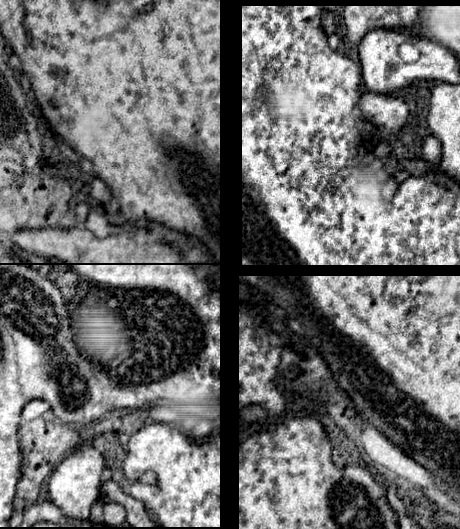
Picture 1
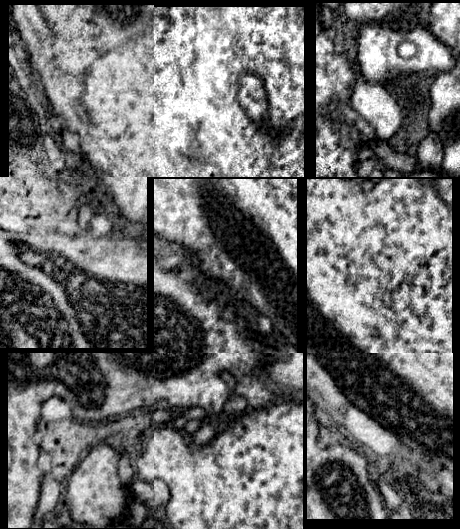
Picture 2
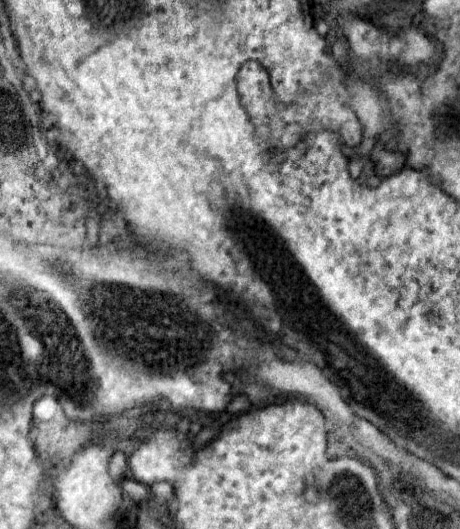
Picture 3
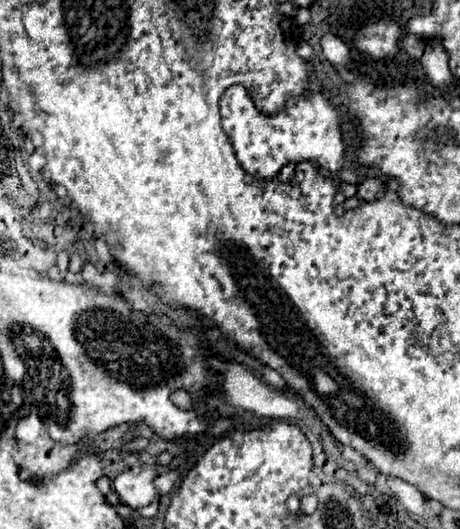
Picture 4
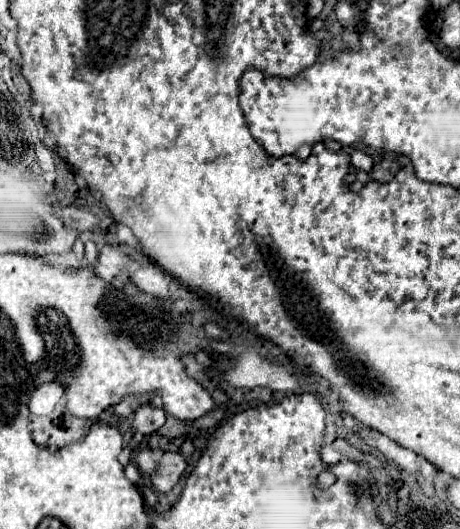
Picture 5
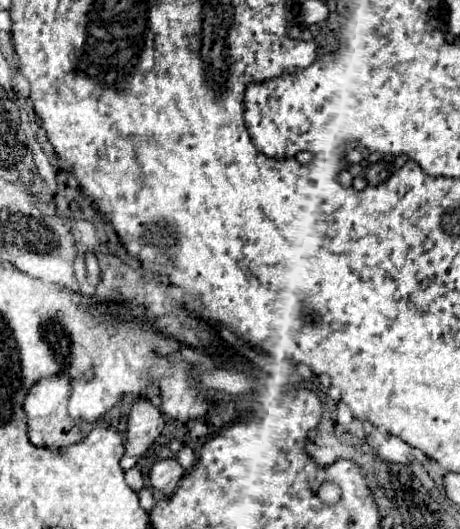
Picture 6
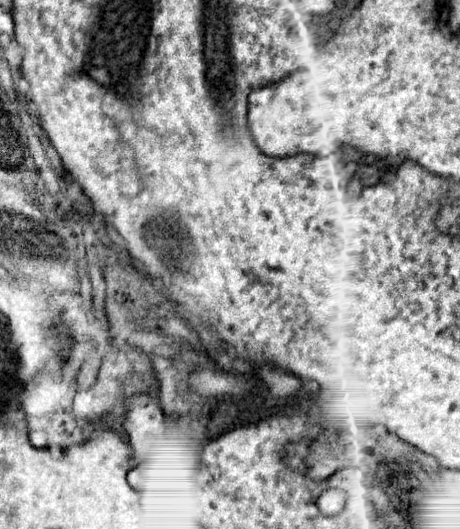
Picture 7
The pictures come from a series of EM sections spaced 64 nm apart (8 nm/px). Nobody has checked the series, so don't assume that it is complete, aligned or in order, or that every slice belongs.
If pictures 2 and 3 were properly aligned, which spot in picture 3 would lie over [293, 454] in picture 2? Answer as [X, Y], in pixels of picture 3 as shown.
[297, 454]

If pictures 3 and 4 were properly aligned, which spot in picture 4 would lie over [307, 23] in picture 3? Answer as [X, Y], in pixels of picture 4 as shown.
[290, 47]

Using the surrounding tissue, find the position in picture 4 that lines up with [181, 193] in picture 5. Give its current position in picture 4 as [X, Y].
[164, 217]

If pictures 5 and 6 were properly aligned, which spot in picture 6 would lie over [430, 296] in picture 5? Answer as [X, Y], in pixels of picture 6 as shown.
[431, 292]

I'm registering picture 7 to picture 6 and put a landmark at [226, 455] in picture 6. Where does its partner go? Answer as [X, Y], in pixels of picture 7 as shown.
[227, 457]

